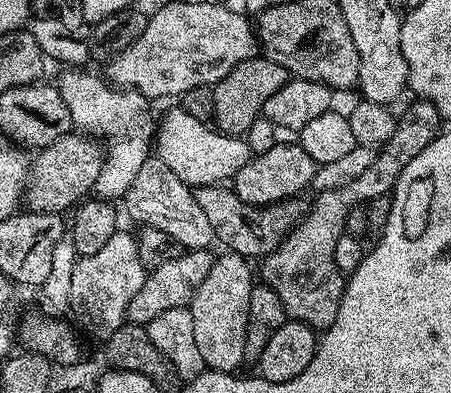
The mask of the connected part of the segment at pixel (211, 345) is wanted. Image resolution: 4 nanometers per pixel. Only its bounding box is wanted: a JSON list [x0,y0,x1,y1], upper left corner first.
[190,251,254,373]

